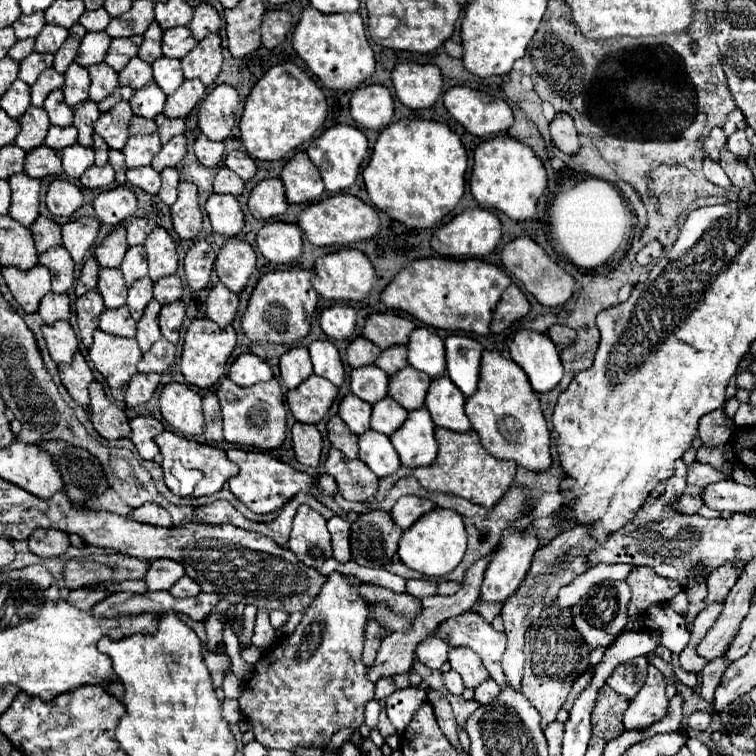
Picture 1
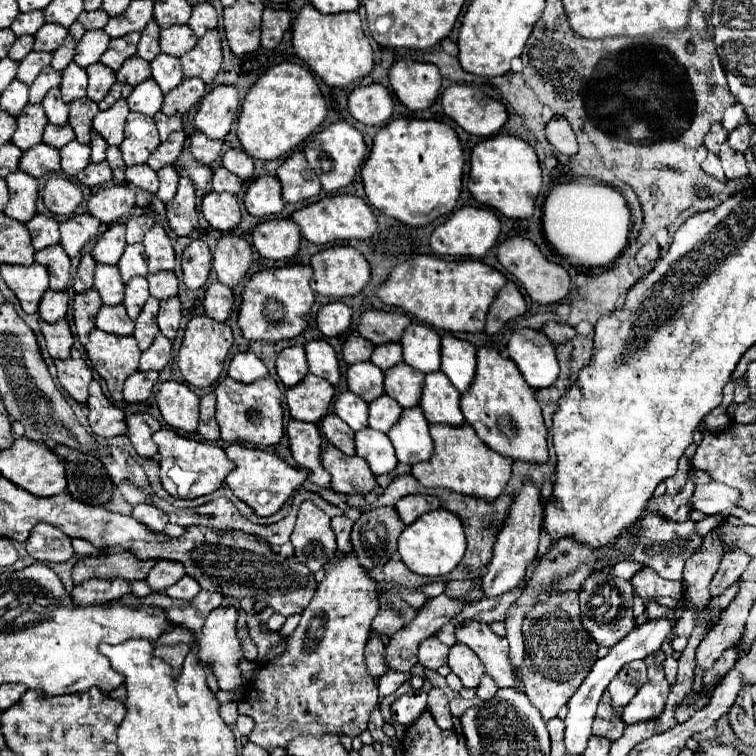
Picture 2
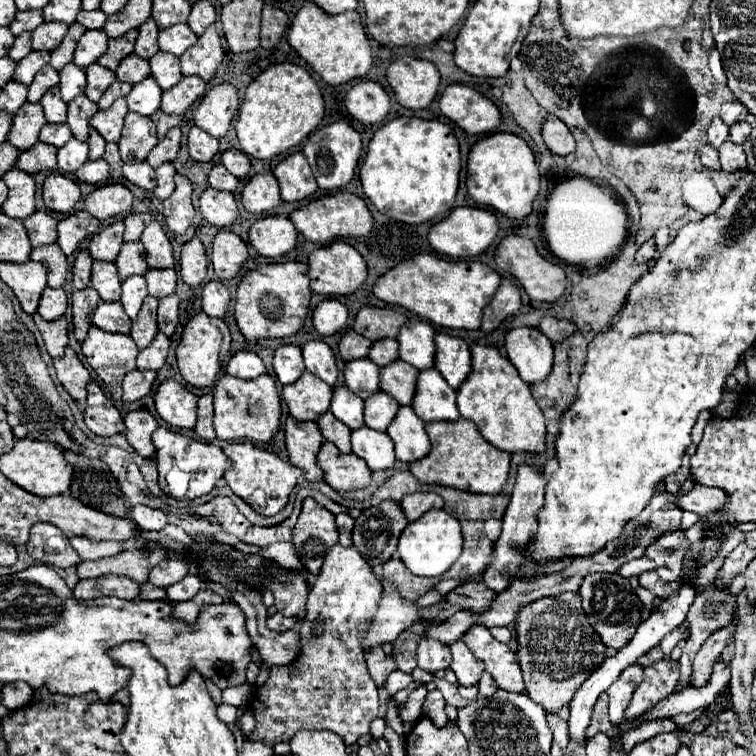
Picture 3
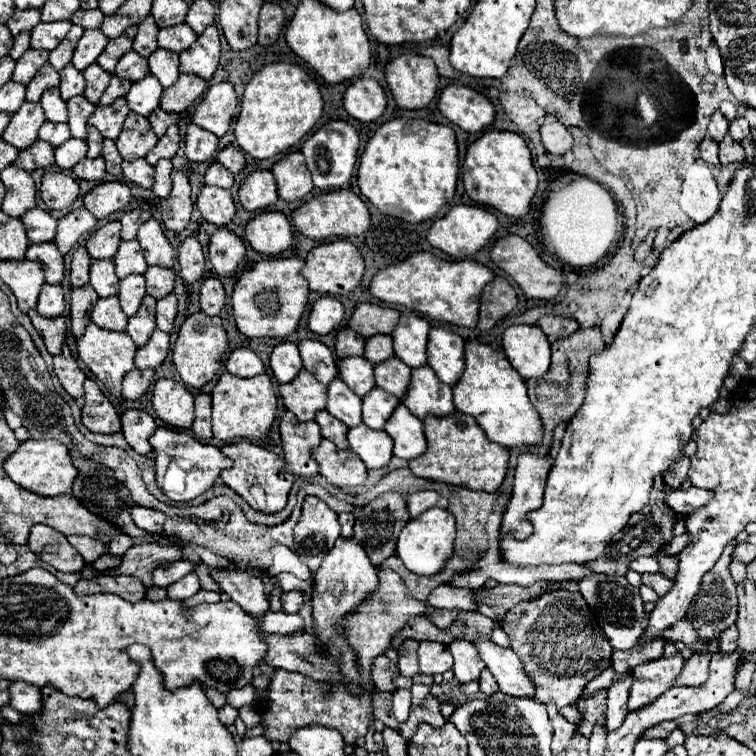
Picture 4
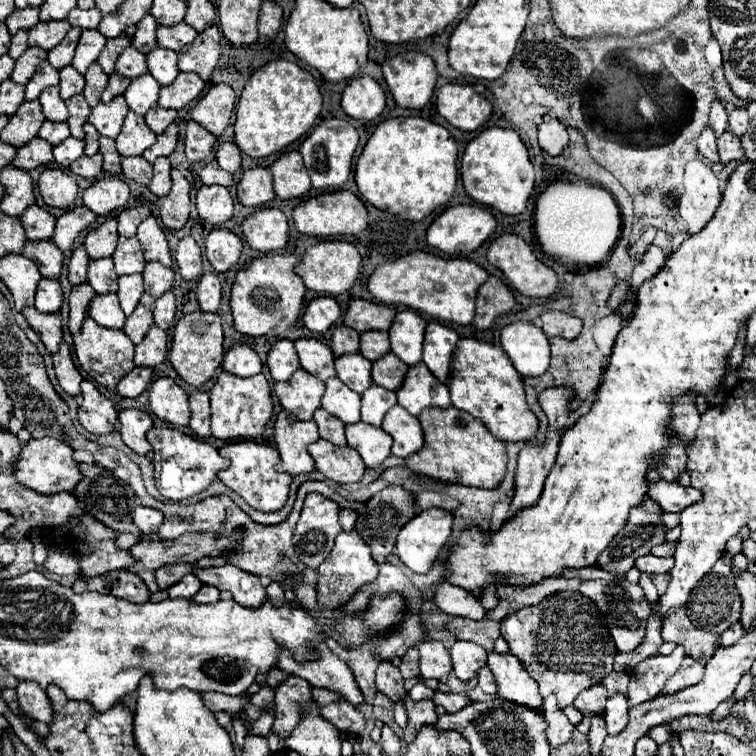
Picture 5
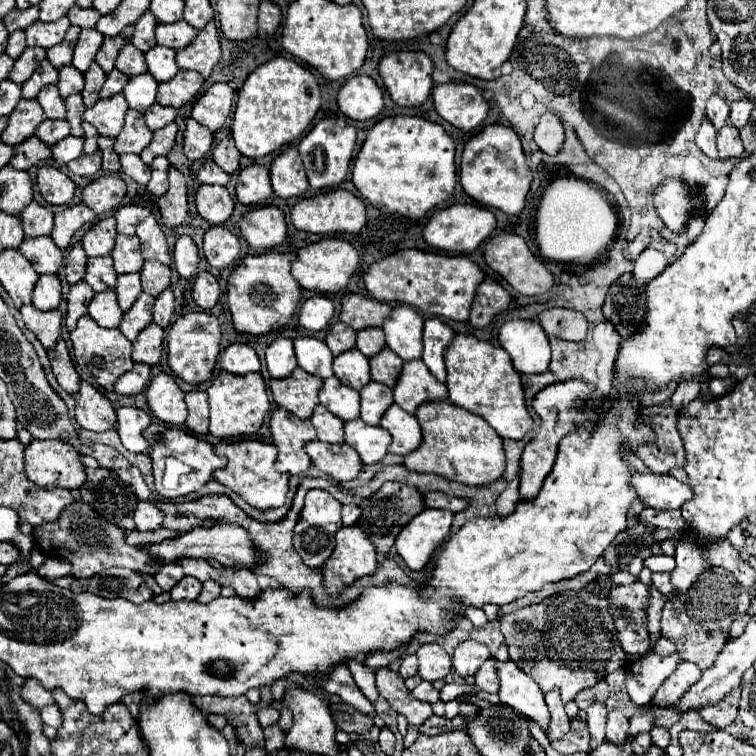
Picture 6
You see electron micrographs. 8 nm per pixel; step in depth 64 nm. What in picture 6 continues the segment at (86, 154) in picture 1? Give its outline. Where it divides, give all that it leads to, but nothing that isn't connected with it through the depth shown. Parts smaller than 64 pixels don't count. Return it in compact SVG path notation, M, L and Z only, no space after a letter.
M66 136L58 144L54 144L54 148L52 148L52 158L60 166L68 164L70 160L78 158L80 154L82 154L82 138L74 138L74 136Z

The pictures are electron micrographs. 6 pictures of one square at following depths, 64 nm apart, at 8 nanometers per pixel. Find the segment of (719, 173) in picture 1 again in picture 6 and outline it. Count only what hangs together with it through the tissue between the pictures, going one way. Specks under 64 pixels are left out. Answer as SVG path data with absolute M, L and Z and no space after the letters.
M708 118L702 120L702 126L696 134L696 144L698 148L710 156L710 158L718 158L718 150L716 150L716 128L712 126L712 122Z

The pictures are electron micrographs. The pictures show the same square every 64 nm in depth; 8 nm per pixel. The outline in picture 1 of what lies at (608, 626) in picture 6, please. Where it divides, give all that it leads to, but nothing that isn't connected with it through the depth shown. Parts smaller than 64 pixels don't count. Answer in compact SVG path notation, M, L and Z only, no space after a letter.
M556 604L546 606L536 620L526 630L526 664L524 664L524 678L522 678L522 694L530 700L530 704L542 716L542 728L556 720L558 710L566 702L574 680L590 668L588 656L590 646L574 628L574 618L570 608L560 608Z

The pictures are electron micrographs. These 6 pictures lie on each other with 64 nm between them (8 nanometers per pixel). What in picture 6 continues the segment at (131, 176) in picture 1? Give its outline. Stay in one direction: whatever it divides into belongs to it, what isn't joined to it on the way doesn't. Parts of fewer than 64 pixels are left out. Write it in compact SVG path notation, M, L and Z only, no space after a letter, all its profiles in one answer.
M122 154L120 156L120 164L122 164L122 172L126 176L136 180L138 184L148 184L148 180L150 180L150 166L144 164L138 154Z

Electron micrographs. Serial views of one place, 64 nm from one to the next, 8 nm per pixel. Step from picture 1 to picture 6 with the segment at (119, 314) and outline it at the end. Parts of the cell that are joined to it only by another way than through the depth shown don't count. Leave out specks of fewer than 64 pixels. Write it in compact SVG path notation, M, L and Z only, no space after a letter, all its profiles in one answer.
M104 290L100 294L94 294L94 298L88 306L88 314L102 328L118 328L118 324L122 320L122 312L120 312L120 306L116 300L116 292Z

